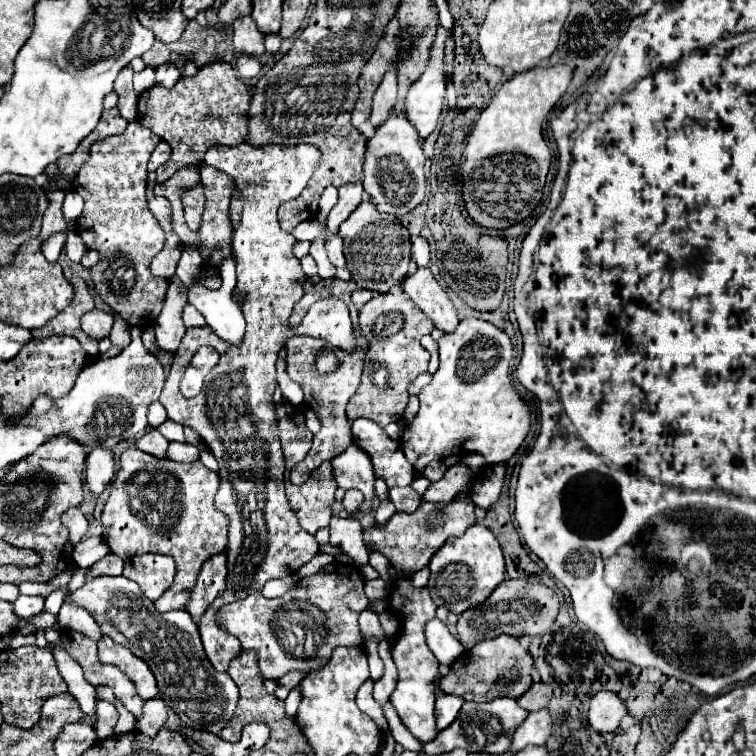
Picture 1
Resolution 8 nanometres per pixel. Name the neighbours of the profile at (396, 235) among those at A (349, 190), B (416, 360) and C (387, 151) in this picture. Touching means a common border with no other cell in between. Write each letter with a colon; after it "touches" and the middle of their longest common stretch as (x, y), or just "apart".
A: touches (348, 216)
B: touches (387, 291)
C: touches (383, 212)

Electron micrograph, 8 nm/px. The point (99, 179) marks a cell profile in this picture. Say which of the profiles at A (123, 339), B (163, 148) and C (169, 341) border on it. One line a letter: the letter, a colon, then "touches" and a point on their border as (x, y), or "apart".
A: touches (122, 318)
B: touches (151, 155)
C: touches (163, 302)

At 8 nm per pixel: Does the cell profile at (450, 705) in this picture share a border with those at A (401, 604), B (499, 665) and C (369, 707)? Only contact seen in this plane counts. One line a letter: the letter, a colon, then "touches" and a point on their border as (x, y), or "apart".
A: touches (434, 713)
B: touches (453, 694)
C: apart

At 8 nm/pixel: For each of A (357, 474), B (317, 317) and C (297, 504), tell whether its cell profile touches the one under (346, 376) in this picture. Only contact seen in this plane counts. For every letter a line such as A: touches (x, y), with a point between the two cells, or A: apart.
A: touches (341, 451)
B: touches (311, 336)
C: touches (309, 475)

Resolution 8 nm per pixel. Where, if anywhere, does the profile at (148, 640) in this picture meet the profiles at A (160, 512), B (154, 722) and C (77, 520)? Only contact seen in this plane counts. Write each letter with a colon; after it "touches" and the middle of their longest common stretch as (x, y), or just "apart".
A: touches (167, 611)
B: touches (163, 701)
C: apart

